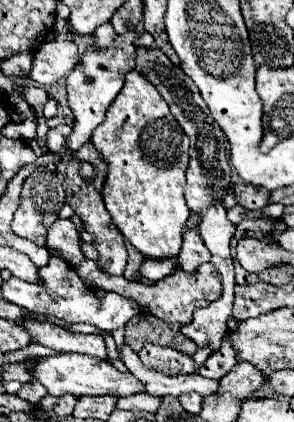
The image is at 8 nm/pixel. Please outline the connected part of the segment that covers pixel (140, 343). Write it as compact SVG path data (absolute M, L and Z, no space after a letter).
M138 313L136 317L132 317L132 321L128 321L128 325L124 327L124 333L124 341L134 351L140 351L146 343L172 347L186 355L194 355L198 349L192 339L184 337L182 333L172 333L172 329L168 329L164 321L152 317L150 313Z

